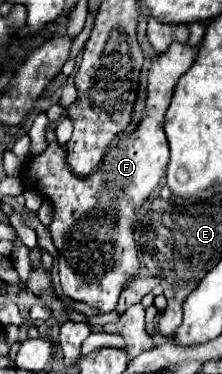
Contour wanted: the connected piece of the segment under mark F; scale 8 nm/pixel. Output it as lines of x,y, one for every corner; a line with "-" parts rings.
172,43
172,47
168,47
168,51
158,53
152,59
150,69
148,69
146,103
144,103
144,115
142,115
140,125
136,127
136,131
132,135
128,135
124,139
126,147
110,147
106,151
102,163
98,165
98,169
92,175
88,175
88,177
74,175
74,171
66,163
64,147
58,143
54,129
46,129
48,145
46,145
44,153
32,155
24,163
22,171
20,171
20,179
22,179
24,187
34,189
36,193
40,193
42,199
48,199
50,205
54,207
54,215
52,215
52,223
48,225
48,231
50,231
54,247
60,253
58,271
60,271
60,283
62,283
66,297
86,301
88,305
100,309
102,313
108,313
108,311
116,309
118,297
120,297
122,289
126,287
126,283
136,277
136,273
140,269
138,247
136,247
136,239
134,239
136,213
142,209
142,205
148,201
148,197
160,185
160,181
164,177
164,171
168,165
168,143
166,143
166,135
162,129
164,113
170,105
170,97
172,97
172,89
174,89
176,81
192,67
192,63
196,61
196,55
198,55
198,45
192,47
188,43

